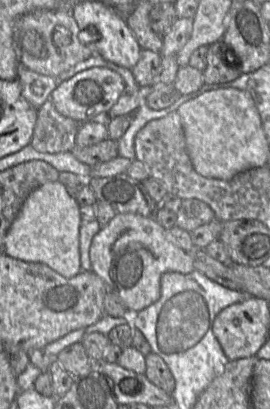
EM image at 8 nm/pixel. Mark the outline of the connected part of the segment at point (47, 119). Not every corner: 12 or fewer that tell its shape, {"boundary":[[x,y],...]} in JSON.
{"boundary":[[49,97],[38,111],[30,145],[71,152],[81,123]]}

